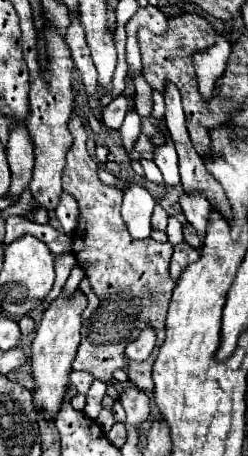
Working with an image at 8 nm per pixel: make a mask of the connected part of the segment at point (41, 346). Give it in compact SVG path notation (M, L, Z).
M82 291L64 293L64 295L60 293L36 325L36 337L34 337L32 349L30 349L30 365L32 365L32 373L34 373L34 383L36 383L34 403L36 403L36 407L42 407L48 415L58 413L58 407L66 395L68 375L72 371L72 361L74 361L78 345L80 345L82 311L86 309L86 305L88 305L88 301Z

